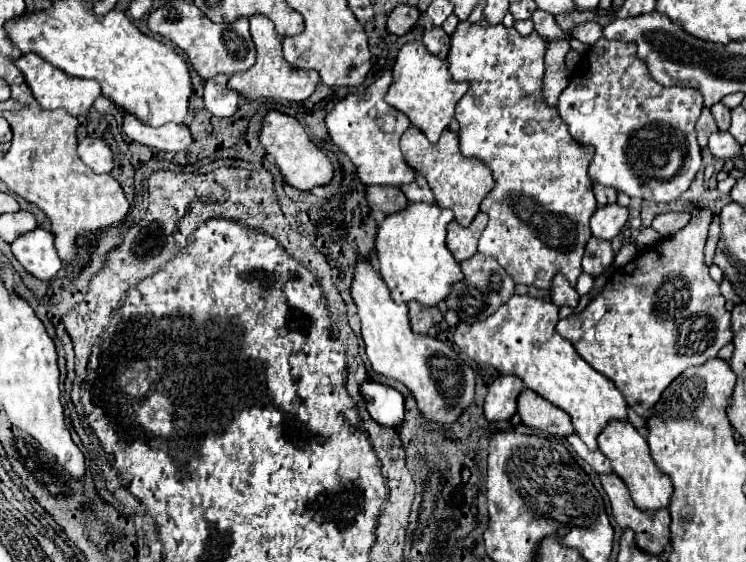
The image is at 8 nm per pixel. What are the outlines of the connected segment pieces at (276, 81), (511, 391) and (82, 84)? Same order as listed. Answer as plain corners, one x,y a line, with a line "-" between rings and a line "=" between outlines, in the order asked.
254,14
250,18
250,34
256,44
256,64
240,74
232,74
228,80
228,88
236,90
238,94
246,96
248,100
254,98
274,98
274,100
290,100
290,102
302,102
306,100
316,84
320,82
320,76
316,70
298,70
292,68
284,56
282,56
282,38
276,34
272,22
264,18
262,14
=
516,376
496,378
484,398
484,418
488,422
510,420
516,414
516,398
524,390
524,384
=
24,54
20,56
16,62
14,62
24,78
26,78
26,84
28,88
32,90
34,98
38,100
38,104
44,108
44,110
58,110
58,108
64,108
68,114
72,116
84,116
92,102
100,96
100,84
96,80
82,80
82,78
74,78
74,76
68,76
66,72
54,68
52,64
44,62
40,56
36,54

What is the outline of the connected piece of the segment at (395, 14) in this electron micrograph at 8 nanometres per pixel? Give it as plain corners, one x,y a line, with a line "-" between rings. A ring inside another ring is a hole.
398,4
390,14
388,14
388,20
386,20
386,30
392,32
392,34
406,34
418,20
420,12
412,6
406,6
406,4

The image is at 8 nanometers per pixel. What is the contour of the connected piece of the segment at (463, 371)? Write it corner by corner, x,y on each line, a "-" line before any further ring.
356,258
350,294
358,306
360,330
372,368
402,382
414,394
422,416
440,424
452,424
474,398
474,366
470,360
432,336
412,332
406,304
398,304
390,298
384,280
368,258

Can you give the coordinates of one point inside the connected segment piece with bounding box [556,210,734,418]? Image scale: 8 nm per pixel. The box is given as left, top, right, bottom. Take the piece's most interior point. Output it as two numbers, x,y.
662,313

